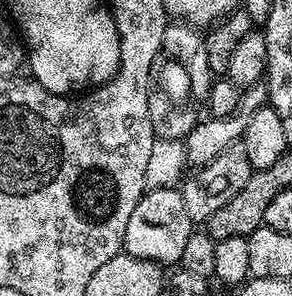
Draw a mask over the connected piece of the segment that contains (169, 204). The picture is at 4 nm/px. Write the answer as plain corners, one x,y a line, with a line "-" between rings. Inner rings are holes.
169,188
148,189
137,200
137,208
129,216
129,224
125,228
123,250
129,256
137,256
141,260
149,260
160,264
181,263
181,252
185,252
185,244
193,233
193,223
189,211
185,208
182,189

